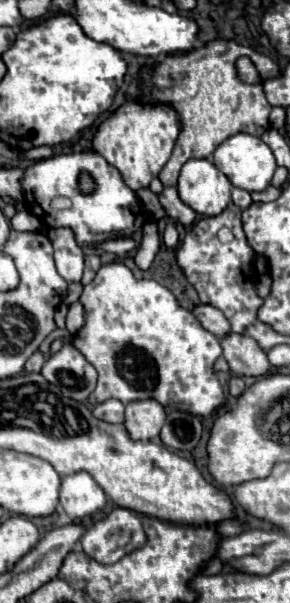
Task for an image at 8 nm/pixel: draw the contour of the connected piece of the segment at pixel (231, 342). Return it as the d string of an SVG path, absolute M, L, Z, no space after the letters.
M230 332L220 340L222 356L226 358L230 372L236 376L262 376L268 372L270 362L266 352L250 336Z

